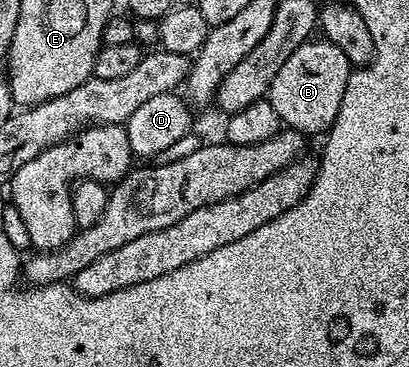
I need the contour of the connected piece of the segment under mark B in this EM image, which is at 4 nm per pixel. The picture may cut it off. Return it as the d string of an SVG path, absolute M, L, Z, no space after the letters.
M311 38L298 47L296 54L280 66L276 78L272 78L268 93L272 110L276 110L285 127L303 134L325 134L332 122L336 122L336 114L340 114L340 102L351 71L352 66L340 46L332 46L325 38Z

